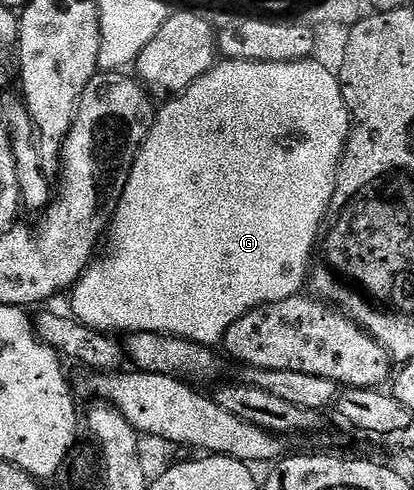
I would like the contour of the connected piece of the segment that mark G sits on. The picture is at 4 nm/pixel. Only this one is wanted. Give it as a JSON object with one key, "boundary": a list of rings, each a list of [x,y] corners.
{"boundary":[[[233,58],[220,60],[217,61],[210,72],[206,72],[197,82],[190,84],[190,88],[186,88],[178,95],[169,97],[167,101],[157,109],[156,121],[153,122],[150,132],[146,136],[146,140],[134,160],[134,168],[130,172],[128,183],[120,197],[120,203],[118,204],[116,213],[112,216],[110,237],[107,239],[107,242],[109,241],[108,259],[106,259],[105,262],[99,262],[99,260],[93,261],[88,269],[84,271],[84,275],[78,279],[76,285],[72,287],[70,291],[70,297],[72,297],[72,310],[70,309],[71,317],[81,322],[83,326],[88,326],[91,330],[101,331],[109,336],[170,334],[173,338],[185,338],[187,342],[196,342],[199,346],[212,348],[217,344],[223,343],[224,333],[230,328],[230,324],[234,324],[244,314],[249,314],[250,311],[256,310],[266,304],[278,304],[287,298],[297,297],[297,295],[303,291],[300,290],[303,286],[305,289],[306,283],[310,278],[310,263],[314,257],[316,235],[320,232],[320,226],[324,223],[324,217],[328,211],[328,205],[334,196],[336,173],[338,172],[340,161],[344,155],[344,145],[348,143],[348,133],[352,131],[352,118],[348,115],[346,100],[342,96],[339,77],[337,77],[333,71],[331,74],[322,63],[316,61],[317,60],[305,60],[303,62],[247,62],[246,60],[234,60]]]}

